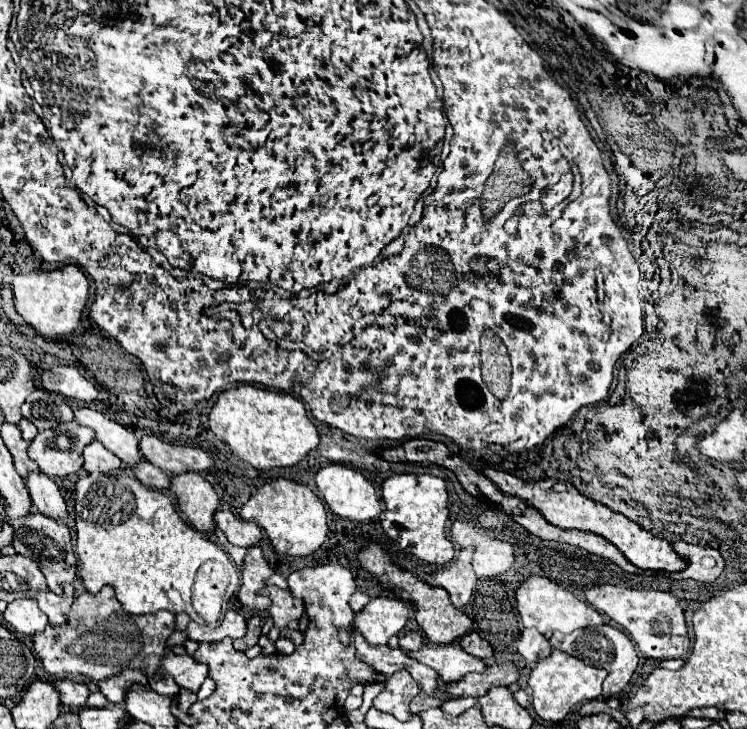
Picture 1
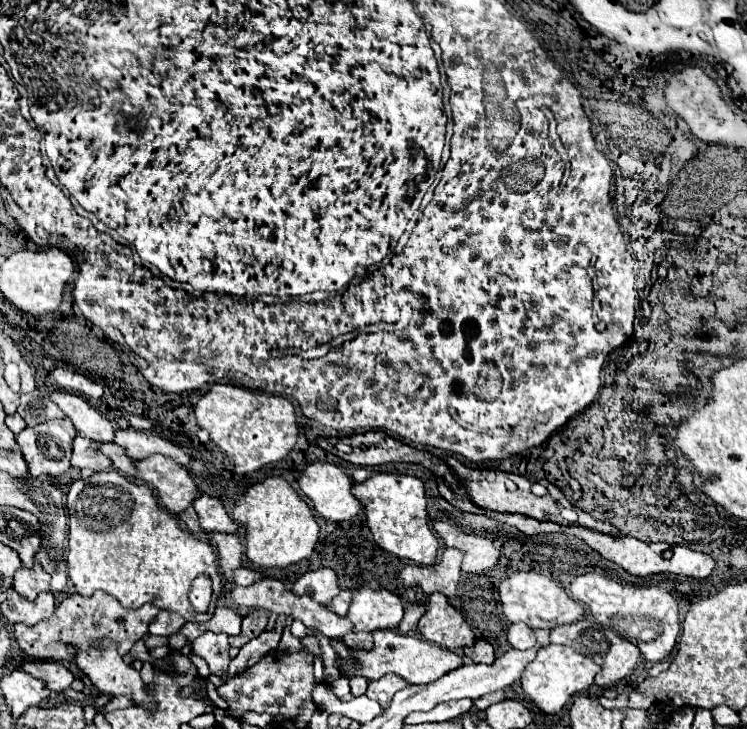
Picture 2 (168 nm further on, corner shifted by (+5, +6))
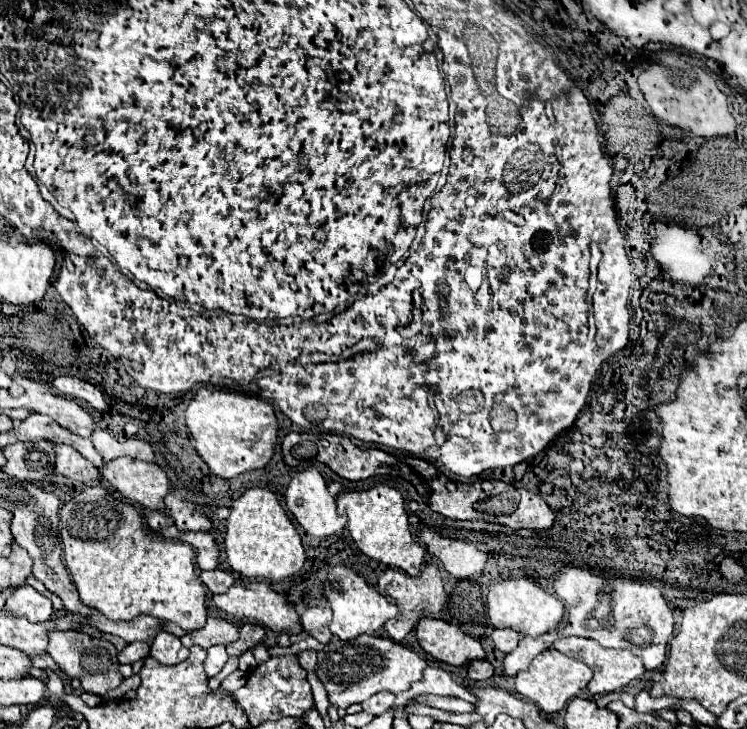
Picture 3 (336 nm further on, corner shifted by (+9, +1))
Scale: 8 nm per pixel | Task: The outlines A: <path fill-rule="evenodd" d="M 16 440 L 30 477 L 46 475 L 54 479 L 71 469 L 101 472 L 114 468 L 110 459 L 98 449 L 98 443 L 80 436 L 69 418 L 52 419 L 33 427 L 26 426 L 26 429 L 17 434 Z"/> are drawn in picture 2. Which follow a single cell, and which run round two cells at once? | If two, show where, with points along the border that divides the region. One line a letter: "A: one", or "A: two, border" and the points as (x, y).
A: two, border (78, 434), (71, 443), (69, 462), (72, 468)

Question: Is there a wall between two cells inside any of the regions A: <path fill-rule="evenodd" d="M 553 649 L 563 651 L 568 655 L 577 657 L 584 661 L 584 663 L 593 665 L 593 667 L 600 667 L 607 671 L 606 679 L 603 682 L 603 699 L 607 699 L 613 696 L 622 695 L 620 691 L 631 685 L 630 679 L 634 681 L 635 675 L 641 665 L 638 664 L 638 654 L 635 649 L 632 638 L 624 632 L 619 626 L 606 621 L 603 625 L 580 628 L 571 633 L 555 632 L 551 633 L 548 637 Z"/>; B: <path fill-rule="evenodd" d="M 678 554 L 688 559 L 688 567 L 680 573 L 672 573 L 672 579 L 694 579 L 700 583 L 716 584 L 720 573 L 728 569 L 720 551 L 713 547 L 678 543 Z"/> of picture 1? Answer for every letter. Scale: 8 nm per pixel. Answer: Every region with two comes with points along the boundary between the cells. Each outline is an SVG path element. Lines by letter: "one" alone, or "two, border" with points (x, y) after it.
A: one
B: one

